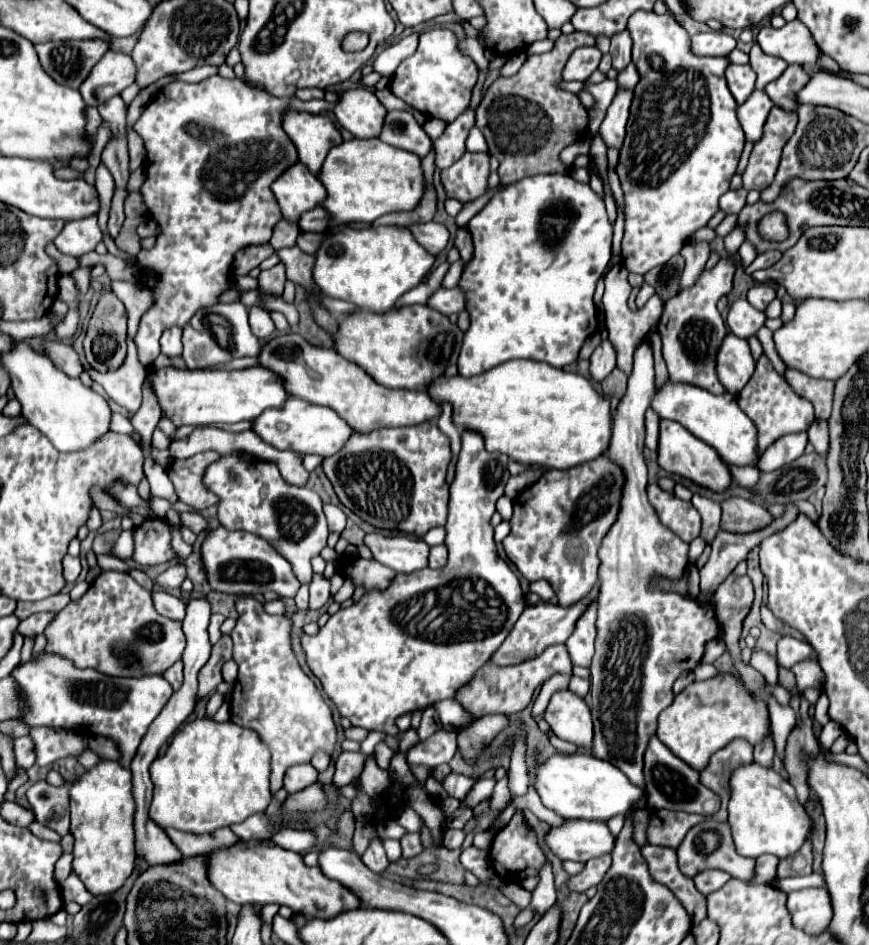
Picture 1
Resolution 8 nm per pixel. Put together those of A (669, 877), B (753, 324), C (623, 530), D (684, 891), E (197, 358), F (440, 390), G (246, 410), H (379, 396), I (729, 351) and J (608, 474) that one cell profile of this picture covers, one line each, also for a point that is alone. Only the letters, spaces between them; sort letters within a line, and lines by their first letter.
A D
B
C
E
F
G
H
I
J

